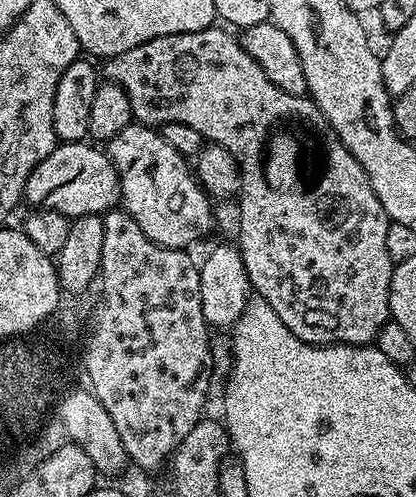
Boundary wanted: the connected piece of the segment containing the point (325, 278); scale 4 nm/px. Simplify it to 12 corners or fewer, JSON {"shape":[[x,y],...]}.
{"shape":[[229,29],[104,62],[242,176],[251,291],[314,346],[391,321],[390,218]]}

